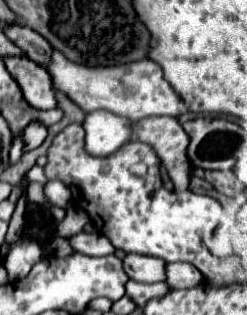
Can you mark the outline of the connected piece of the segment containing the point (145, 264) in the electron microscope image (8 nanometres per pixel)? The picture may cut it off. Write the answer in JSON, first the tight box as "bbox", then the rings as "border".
{"bbox":[124,254,166,284],"border":[[[126,254],[124,256],[124,272],[130,276],[130,280],[152,284],[152,282],[164,282],[166,280],[166,262],[154,256],[138,256],[138,254]]]}

